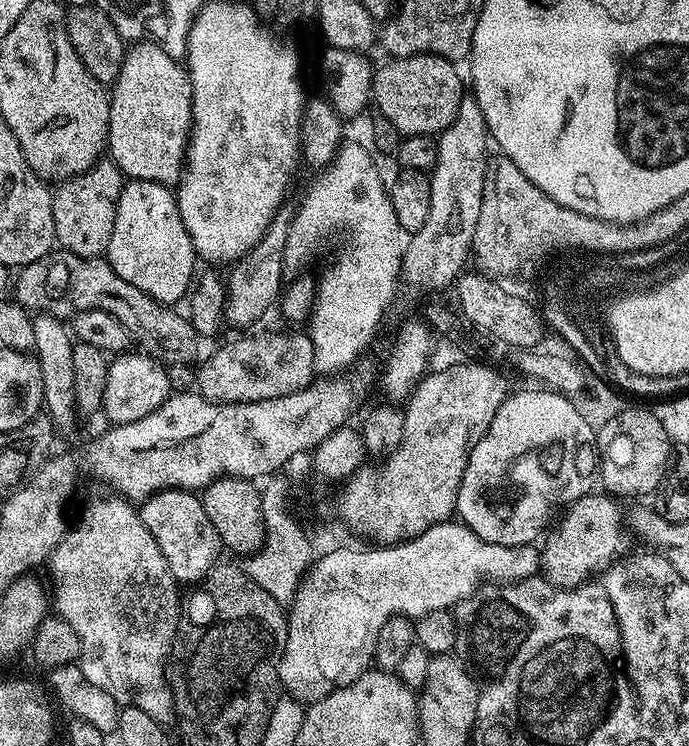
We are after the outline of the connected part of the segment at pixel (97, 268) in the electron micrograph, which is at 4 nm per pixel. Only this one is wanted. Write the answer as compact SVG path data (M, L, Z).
M60 250L19 269L17 276L20 277L14 280L15 303L33 313L64 318L71 312L94 311L95 308L108 311L124 324L129 337L140 343L137 344L139 351L165 366L174 362L192 364L200 352L202 340L194 330L191 319L183 311L175 312L175 307L159 304L138 290L138 286L130 286L126 278L118 278L107 259L75 256L73 252Z

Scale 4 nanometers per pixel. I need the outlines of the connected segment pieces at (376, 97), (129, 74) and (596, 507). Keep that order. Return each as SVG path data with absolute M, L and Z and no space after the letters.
M419 52L417 56L392 58L372 74L372 95L375 111L390 118L401 137L439 137L454 121L460 104L466 99L466 84L460 81L460 72L453 61L441 56Z
M136 42L125 51L124 60L121 62L120 73L118 74L114 87L110 92L110 122L108 123L108 143L106 145L107 155L114 161L120 171L128 180L149 180L169 186L179 185L180 177L184 175L186 163L186 149L188 146L188 133L192 127L192 79L188 76L188 69L181 61L170 58L166 50L155 42Z
M589 494L567 505L566 511L559 517L560 525L547 533L548 541L540 552L538 568L549 585L560 590L575 588L629 551L622 512L620 516L620 508L616 505L619 503L611 495L599 495Z

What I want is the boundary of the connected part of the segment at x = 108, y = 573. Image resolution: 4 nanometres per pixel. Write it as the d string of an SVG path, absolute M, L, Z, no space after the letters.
M119 494L107 495L100 496L97 500L92 500L85 506L80 521L77 524L73 523L69 527L68 531L64 533L62 542L52 552L50 565L52 564L52 580L56 583L54 608L62 619L70 622L70 626L74 626L74 634L78 634L78 642L80 643L78 667L82 670L82 674L86 674L86 678L90 678L90 682L94 682L94 686L106 690L106 694L110 694L110 698L114 698L117 704L125 708L143 710L144 713L150 714L150 718L154 718L160 725L168 726L168 723L173 723L174 709L172 706L172 689L168 686L168 677L166 675L166 661L168 653L172 651L172 639L176 636L176 627L180 621L182 596L181 593L176 593L178 585L170 574L170 566L166 562L166 558L162 558L162 550L158 550L158 542L154 538L154 534L150 534L150 530L146 530L137 505L125 500Z

